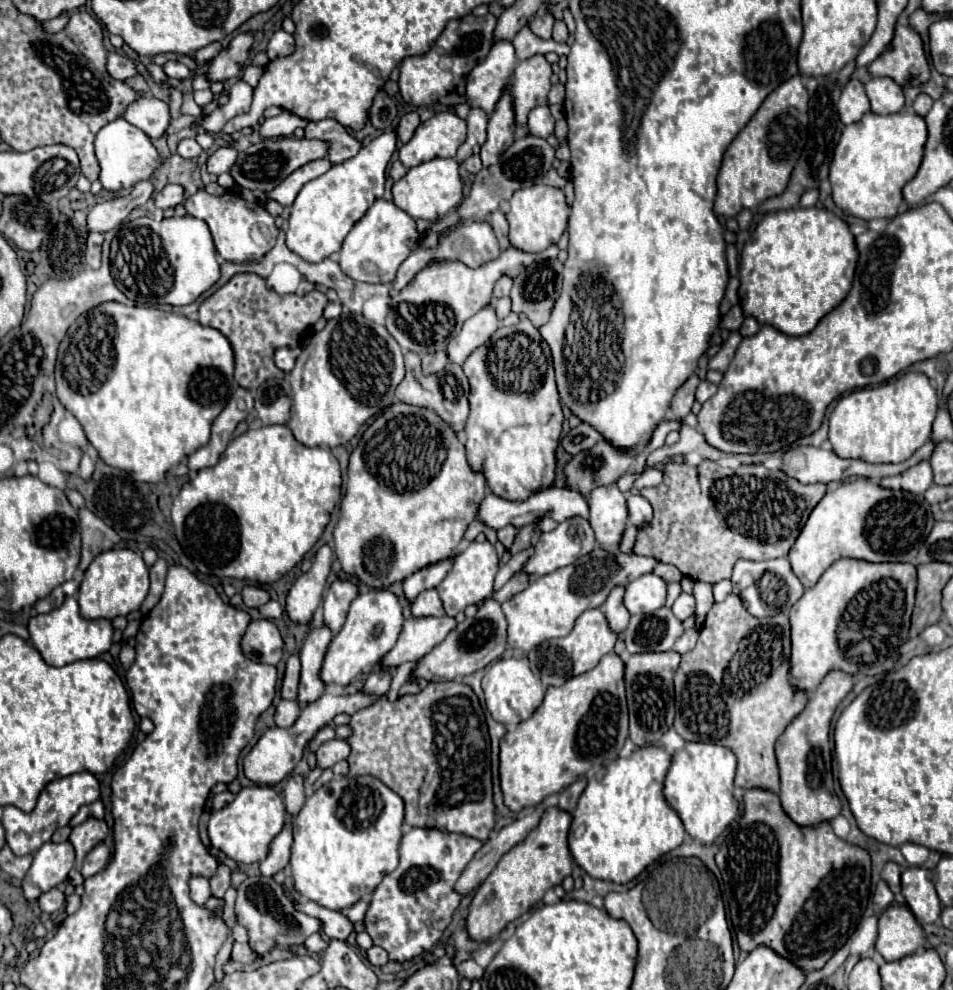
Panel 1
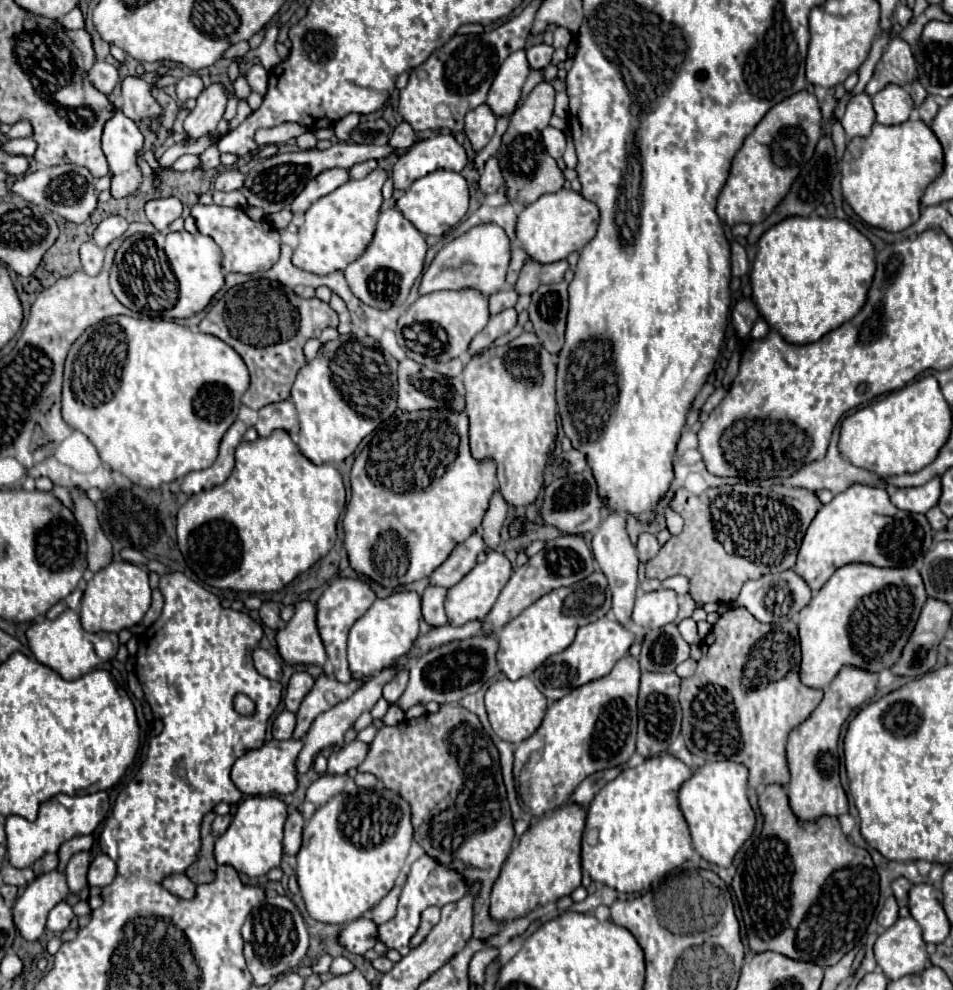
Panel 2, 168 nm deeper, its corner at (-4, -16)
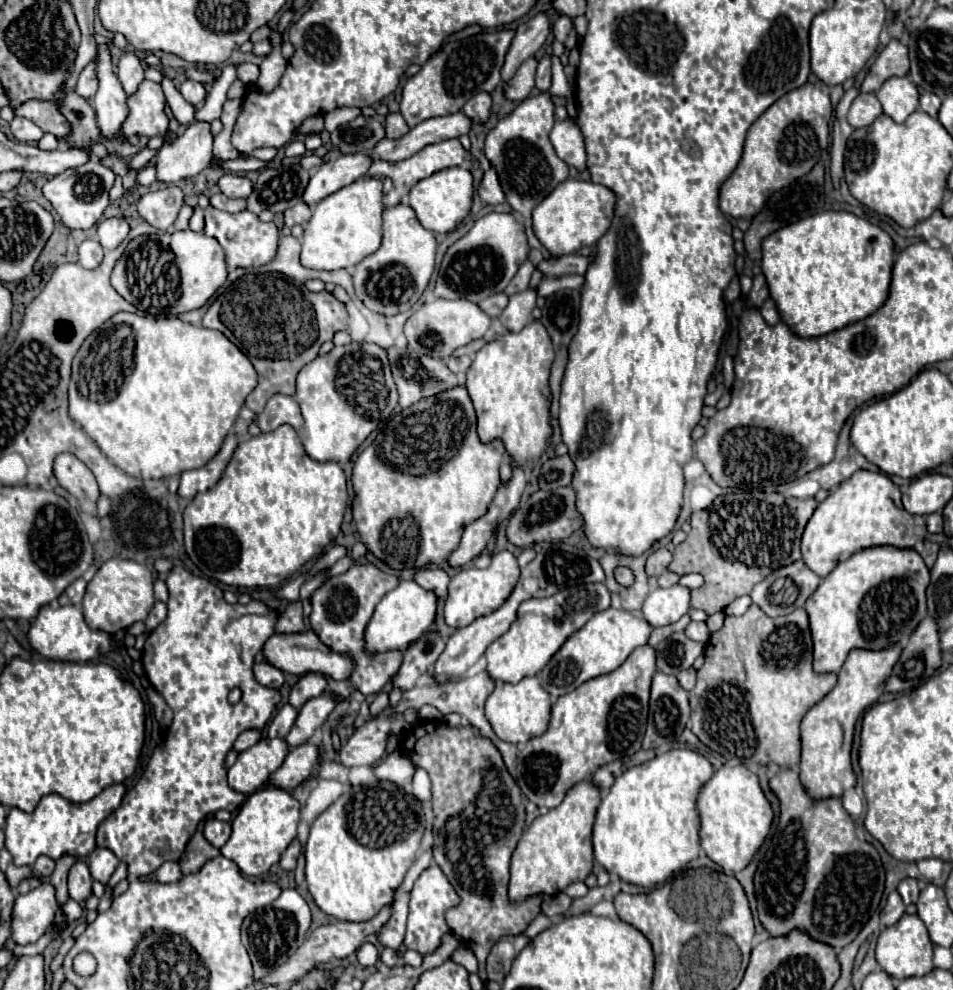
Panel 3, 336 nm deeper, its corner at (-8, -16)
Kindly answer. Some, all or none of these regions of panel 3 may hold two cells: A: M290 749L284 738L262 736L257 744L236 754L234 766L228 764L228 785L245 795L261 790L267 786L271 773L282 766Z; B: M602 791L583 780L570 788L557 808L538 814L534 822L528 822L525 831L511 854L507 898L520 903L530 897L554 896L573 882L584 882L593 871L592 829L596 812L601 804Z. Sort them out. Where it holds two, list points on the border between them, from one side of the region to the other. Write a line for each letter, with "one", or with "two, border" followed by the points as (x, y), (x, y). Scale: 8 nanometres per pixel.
A: one
B: one

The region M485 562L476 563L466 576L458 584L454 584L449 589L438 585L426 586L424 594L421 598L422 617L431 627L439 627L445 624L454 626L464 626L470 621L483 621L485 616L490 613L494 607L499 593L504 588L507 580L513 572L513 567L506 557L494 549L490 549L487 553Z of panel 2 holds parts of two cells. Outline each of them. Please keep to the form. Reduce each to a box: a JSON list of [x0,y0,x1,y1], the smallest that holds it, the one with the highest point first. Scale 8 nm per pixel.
[[445,549,514,627],[421,585,449,627]]

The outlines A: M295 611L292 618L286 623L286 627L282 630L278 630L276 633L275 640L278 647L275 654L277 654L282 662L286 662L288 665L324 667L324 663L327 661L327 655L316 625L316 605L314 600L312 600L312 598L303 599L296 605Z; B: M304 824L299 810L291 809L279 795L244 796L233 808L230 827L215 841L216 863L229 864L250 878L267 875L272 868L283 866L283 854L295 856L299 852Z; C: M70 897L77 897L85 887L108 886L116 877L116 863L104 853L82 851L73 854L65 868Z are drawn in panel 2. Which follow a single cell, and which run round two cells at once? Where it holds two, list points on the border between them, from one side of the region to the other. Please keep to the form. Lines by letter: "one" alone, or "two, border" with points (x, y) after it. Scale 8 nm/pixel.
A: one
B: two, border (291, 809), (283, 826), (283, 853)
C: two, border (94, 852), (86, 873), (86, 881), (89, 885)

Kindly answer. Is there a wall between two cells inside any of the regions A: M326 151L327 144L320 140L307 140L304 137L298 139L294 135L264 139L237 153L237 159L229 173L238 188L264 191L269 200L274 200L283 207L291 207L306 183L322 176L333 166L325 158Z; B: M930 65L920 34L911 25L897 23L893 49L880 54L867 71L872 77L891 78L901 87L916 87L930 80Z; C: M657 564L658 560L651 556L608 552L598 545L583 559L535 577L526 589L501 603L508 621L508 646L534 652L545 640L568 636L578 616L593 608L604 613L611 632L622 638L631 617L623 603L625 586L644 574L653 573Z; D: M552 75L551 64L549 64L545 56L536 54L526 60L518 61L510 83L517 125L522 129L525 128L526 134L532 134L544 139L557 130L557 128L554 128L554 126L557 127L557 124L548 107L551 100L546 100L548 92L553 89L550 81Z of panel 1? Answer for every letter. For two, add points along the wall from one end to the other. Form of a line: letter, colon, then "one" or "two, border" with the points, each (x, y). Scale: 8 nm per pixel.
A: two, border (324, 157), (313, 159), (294, 169), (267, 193)
B: one
C: two, border (624, 587), (616, 586), (607, 595), (607, 598), (599, 608)
D: two, border (547, 104), (536, 105), (527, 114), (525, 127)

